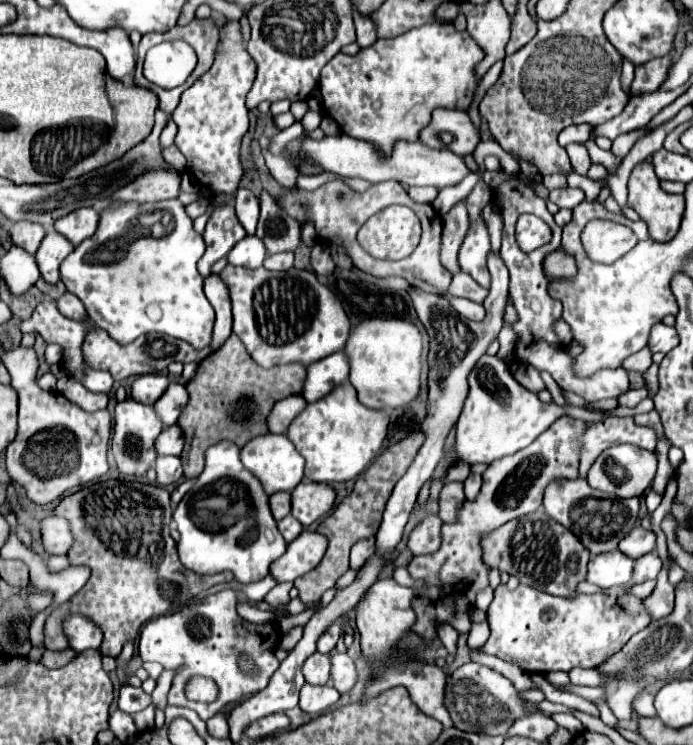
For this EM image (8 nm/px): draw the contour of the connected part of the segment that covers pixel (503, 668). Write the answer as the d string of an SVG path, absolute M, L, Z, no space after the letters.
M470 653L472 655L472 661L478 661L478 663L482 663L482 665L488 665L488 667L492 667L492 669L496 669L496 671L500 671L502 675L506 675L512 683L514 683L514 687L518 689L518 691L528 691L528 689L540 689L532 679L530 679L530 675L528 673L524 673L520 667L514 667L514 665L508 665L508 663L504 663L504 661L500 661L500 659L496 659L496 657L490 657L490 655L484 655L484 653Z

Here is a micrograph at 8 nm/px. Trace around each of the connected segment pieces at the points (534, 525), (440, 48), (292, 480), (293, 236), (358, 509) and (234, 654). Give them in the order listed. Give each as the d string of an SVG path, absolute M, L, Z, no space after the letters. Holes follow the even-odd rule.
M544 511L528 513L520 519L512 519L500 529L482 537L484 563L518 577L520 583L540 585L550 595L572 597L576 585L586 579L586 565L590 551L578 541L578 537L548 517Z
M428 23L392 39L378 39L374 45L362 49L358 55L338 53L322 69L320 93L324 99L324 109L340 125L342 133L362 141L370 141L384 157L388 157L394 143L418 141L420 129L430 123L434 109L470 109L480 85L480 79L474 73L474 67L480 59L484 59L484 51L480 49L480 45L470 37L468 31L456 31L452 23Z
M274 433L260 435L248 441L248 445L242 447L240 455L242 463L248 467L248 471L252 471L260 479L268 495L276 491L292 491L304 477L304 459L296 453L296 447L288 441L286 435L274 435Z
M262 191L256 235L264 241L268 255L294 251L300 245L300 223L290 217L268 191Z
M414 431L410 433L406 439L402 439L396 445L390 445L386 451L382 451L372 465L356 479L354 489L348 497L344 497L332 511L332 515L328 515L320 525L318 531L322 535L328 537L328 551L324 555L324 559L318 563L316 569L312 569L310 573L306 573L304 577L294 581L294 587L300 591L300 599L304 603L314 603L320 601L322 593L332 589L336 585L336 581L348 571L348 555L350 555L350 547L360 541L360 539L368 539L372 535L376 535L376 529L380 527L382 521L382 511L384 505L394 489L394 485L398 483L398 479L404 475L404 471L408 469L414 453L420 449L420 445L424 443L424 433L422 431Z
M224 589L220 593L208 595L190 607L174 613L174 615L160 615L150 619L140 633L138 649L142 661L156 661L164 669L174 671L174 678L167 695L168 705L188 707L194 709L204 721L214 717L216 713L224 713L226 717L230 711L226 709L232 703L240 703L244 697L252 697L268 685L268 679L278 669L278 659L274 655L280 641L280 629L276 621L268 621L262 625L252 625L236 613L234 591ZM248 655L258 667L260 675L244 677L238 671L238 659ZM204 675L216 681L218 685L218 699L214 703L196 703L188 701L184 696L184 688L188 677Z

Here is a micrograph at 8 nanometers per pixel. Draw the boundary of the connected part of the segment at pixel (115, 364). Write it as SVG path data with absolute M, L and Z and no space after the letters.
M88 329L88 333L84 335L84 343L82 343L82 355L84 355L84 363L92 369L102 369L108 371L112 375L114 381L122 381L126 377L138 377L138 375L146 375L146 373L162 373L170 361L182 361L182 363L198 363L200 359L204 359L206 353L212 353L212 349L204 349L200 353L196 353L196 349L192 349L186 341L176 341L168 335L160 335L160 333L152 333L152 351L150 351L150 335L140 335L134 343L128 345L120 345L116 341L112 341L112 337L108 337L108 333L104 333L102 329Z

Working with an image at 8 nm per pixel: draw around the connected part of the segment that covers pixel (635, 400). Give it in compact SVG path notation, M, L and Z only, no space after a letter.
M644 387L642 389L628 389L626 393L622 393L618 397L618 403L624 407L636 407L642 399L646 399L646 395L648 395L648 391Z

